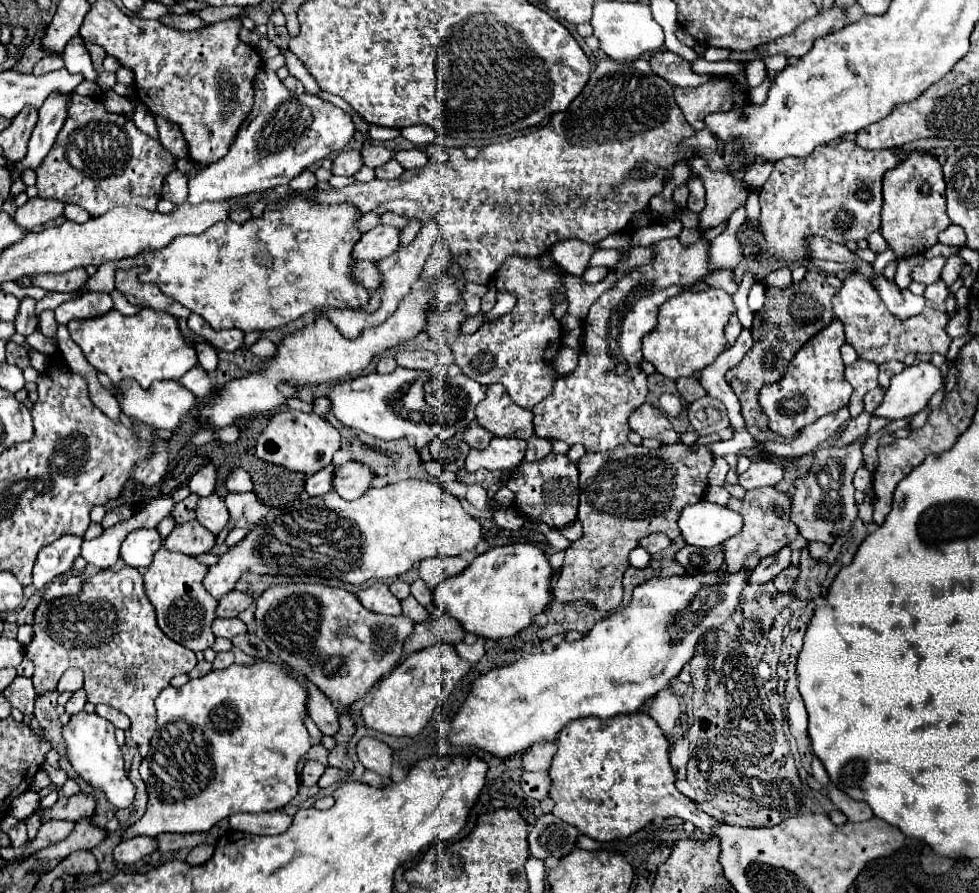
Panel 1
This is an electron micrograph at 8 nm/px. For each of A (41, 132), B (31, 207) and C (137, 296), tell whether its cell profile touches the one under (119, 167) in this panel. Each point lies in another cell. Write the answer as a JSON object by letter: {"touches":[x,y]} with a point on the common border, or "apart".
{"A":{"touches":[58,132]},"B":{"touches":[52,198]},"C":"apart"}

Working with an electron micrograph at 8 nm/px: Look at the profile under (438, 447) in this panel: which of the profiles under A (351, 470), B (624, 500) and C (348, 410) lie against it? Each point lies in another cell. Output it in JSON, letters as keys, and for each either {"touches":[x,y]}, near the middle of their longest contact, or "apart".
{"A":"apart","B":"apart","C":{"touches":[441,439]}}

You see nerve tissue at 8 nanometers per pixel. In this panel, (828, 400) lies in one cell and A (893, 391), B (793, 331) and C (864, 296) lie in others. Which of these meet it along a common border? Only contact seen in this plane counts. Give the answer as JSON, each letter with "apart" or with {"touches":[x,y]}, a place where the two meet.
{"A":"apart","B":{"touches":[784,372]},"C":{"touches":[843,327]}}

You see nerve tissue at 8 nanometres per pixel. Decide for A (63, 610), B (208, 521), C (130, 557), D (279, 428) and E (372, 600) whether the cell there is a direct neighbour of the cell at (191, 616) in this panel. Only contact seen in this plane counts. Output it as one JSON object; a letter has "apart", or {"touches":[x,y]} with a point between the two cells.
{"A":{"touches":[156,619]},"B":"apart","C":{"touches":[153,559]},"D":"apart","E":"apart"}

